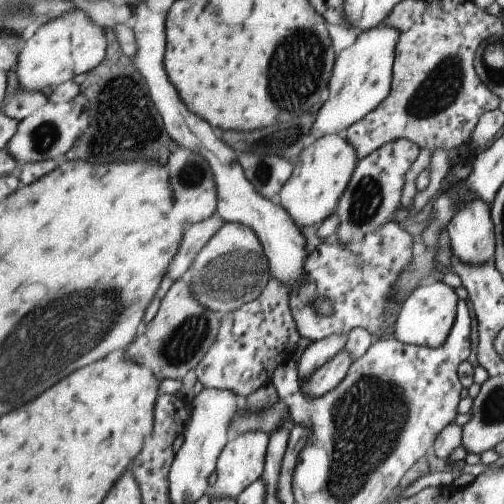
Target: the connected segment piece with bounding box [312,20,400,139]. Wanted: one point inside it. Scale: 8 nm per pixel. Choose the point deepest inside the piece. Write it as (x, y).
(361, 78)

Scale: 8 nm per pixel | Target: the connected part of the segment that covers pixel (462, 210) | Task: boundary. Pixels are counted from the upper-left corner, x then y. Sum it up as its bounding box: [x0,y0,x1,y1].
[444,179,494,266]

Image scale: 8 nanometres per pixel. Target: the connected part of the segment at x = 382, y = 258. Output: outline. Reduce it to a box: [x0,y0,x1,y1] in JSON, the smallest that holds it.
[290,221,415,341]

